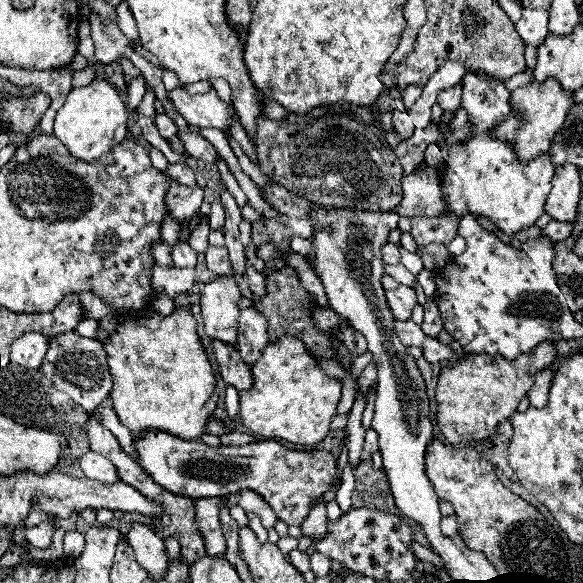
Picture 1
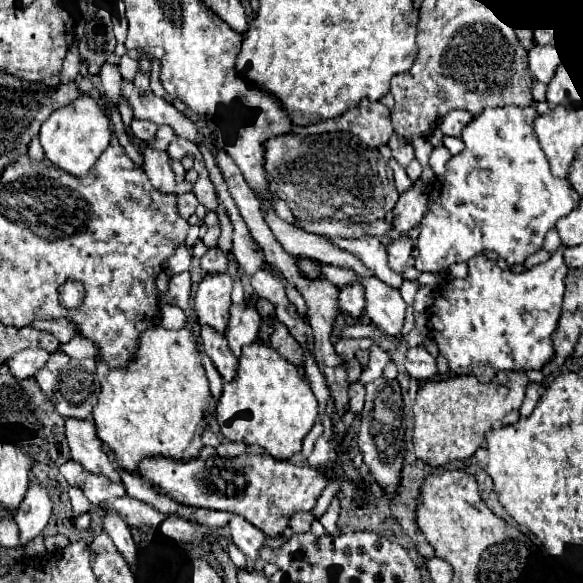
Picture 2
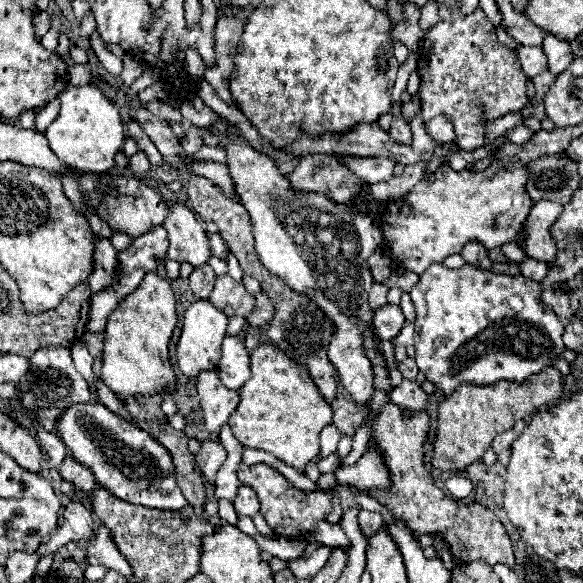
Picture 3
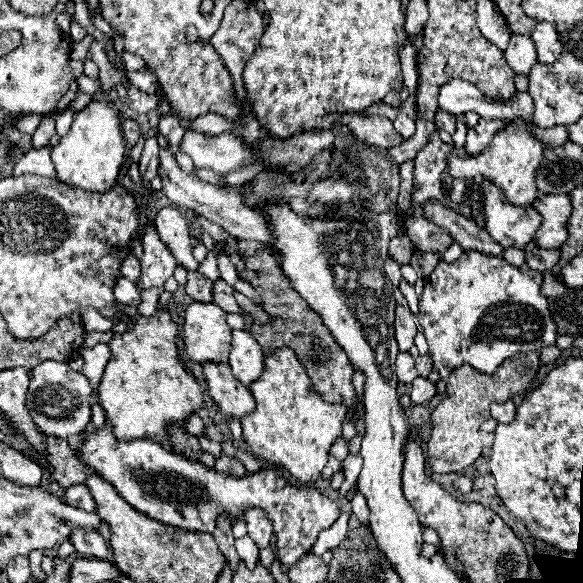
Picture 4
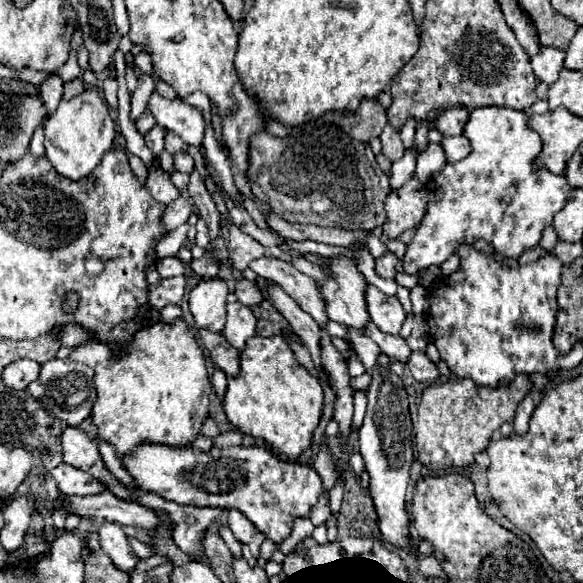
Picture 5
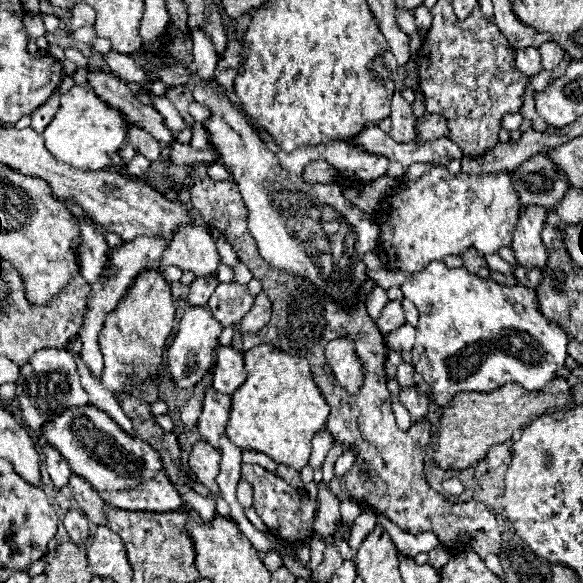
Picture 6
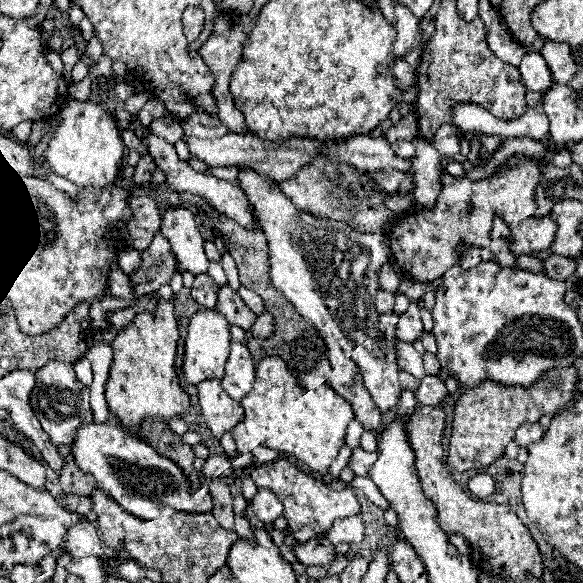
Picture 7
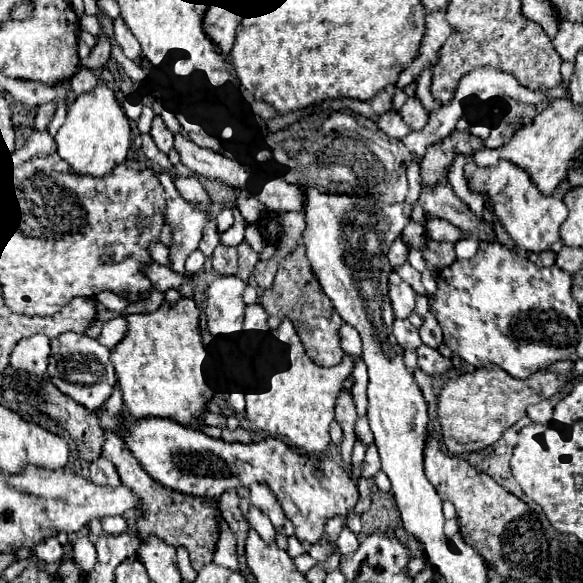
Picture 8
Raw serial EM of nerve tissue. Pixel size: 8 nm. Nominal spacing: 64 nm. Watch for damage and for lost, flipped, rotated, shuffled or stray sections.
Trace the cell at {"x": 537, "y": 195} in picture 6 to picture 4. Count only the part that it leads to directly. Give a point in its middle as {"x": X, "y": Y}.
{"x": 566, "y": 167}

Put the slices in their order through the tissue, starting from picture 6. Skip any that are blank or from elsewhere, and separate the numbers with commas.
6, 3, 7, 4, 8, 1, 5, 2

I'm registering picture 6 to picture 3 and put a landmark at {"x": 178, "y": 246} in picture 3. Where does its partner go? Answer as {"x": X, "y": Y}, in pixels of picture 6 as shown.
{"x": 182, "y": 249}

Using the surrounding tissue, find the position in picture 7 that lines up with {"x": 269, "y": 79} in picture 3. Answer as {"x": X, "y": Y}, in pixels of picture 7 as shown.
{"x": 269, "y": 93}

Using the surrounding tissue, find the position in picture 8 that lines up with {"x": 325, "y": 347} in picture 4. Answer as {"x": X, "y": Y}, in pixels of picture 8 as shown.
{"x": 319, "y": 315}

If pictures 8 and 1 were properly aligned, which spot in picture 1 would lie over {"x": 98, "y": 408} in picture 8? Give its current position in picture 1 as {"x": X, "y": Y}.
{"x": 91, "y": 410}

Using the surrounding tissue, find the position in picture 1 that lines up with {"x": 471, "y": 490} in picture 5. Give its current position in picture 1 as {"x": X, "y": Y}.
{"x": 490, "y": 461}

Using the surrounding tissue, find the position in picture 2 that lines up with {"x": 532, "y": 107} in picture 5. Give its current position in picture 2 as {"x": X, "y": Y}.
{"x": 528, "y": 108}

